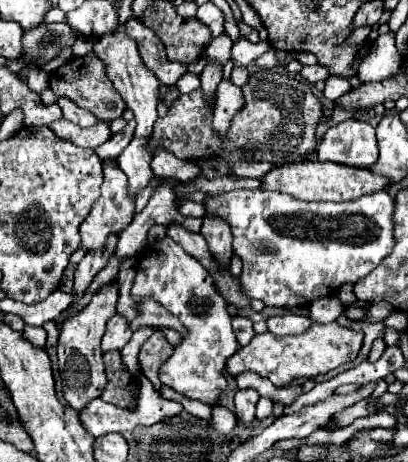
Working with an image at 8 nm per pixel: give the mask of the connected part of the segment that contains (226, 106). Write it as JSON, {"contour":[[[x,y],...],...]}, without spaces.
{"contour":[[[221,80],[217,86],[217,104],[215,104],[215,114],[213,114],[213,128],[217,134],[225,134],[231,118],[241,110],[243,98],[241,98],[241,88],[235,86],[231,80]]]}

